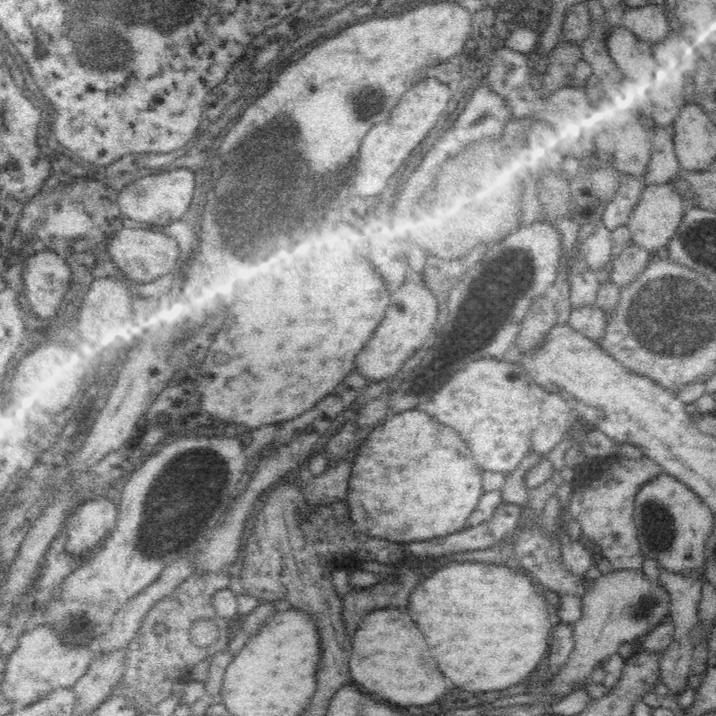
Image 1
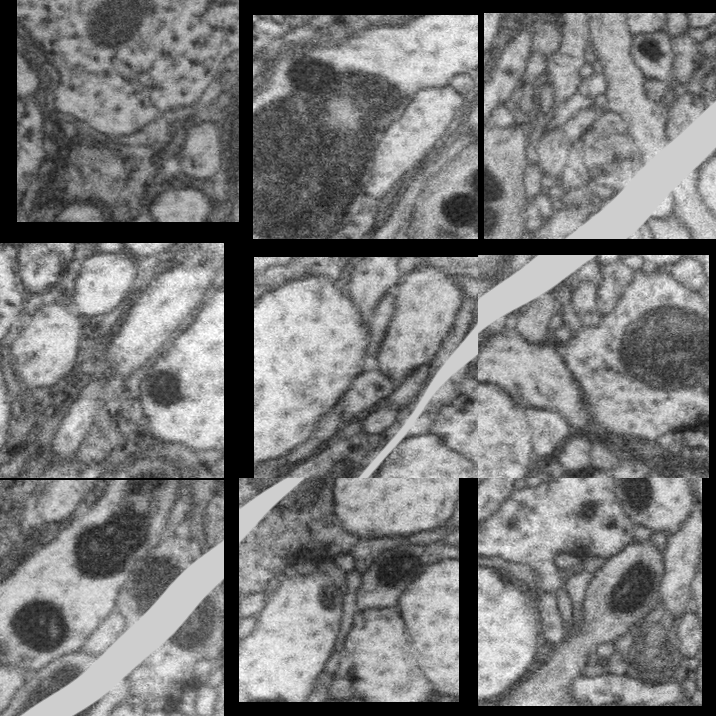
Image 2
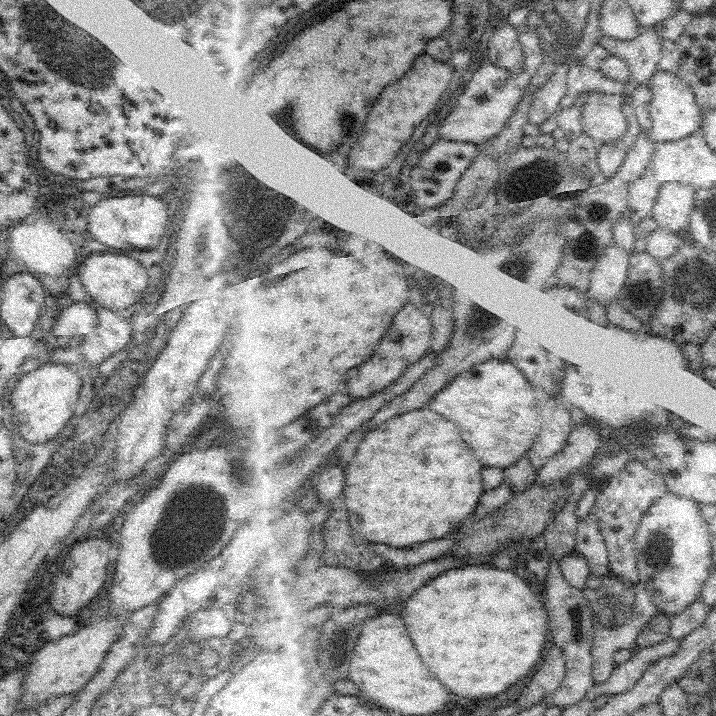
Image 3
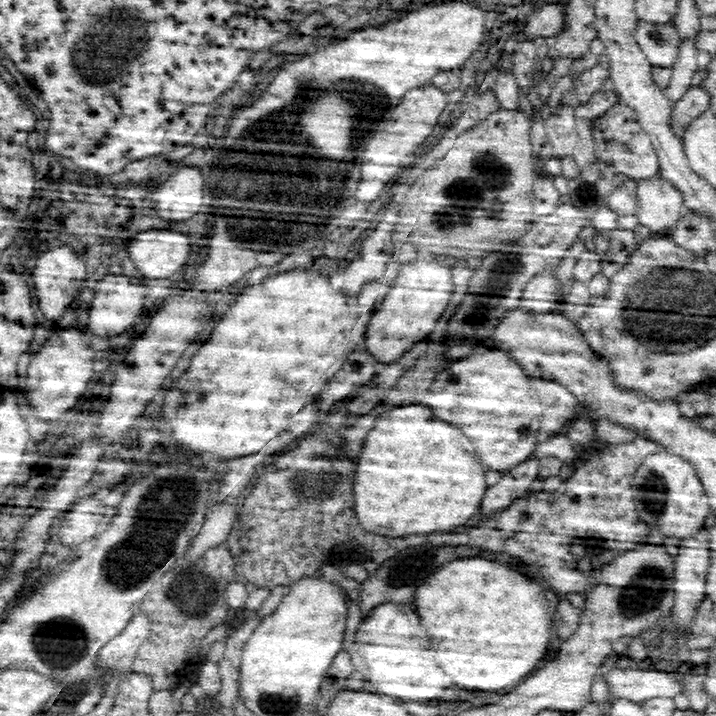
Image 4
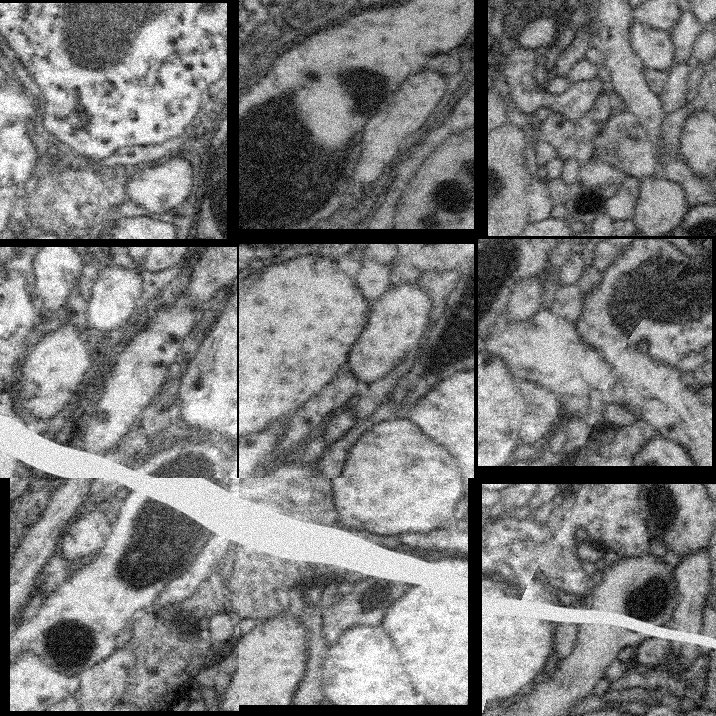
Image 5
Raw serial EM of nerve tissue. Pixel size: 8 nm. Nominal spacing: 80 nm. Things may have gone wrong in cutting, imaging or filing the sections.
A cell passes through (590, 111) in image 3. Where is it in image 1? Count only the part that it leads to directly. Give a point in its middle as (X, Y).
(625, 142)

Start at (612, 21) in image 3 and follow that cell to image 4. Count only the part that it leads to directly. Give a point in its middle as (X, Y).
(661, 43)

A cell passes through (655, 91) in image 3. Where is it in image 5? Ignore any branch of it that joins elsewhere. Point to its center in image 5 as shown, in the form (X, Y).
(703, 144)

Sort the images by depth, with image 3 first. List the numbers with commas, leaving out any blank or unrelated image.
3, 1, 5, 4, 2

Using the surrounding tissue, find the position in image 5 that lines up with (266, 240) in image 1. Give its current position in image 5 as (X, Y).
(266, 220)

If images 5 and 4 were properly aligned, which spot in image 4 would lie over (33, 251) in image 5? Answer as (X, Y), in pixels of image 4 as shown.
(28, 265)

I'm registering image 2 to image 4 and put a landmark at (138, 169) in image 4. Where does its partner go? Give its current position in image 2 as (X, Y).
(151, 129)

